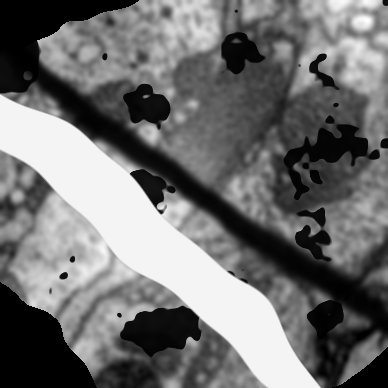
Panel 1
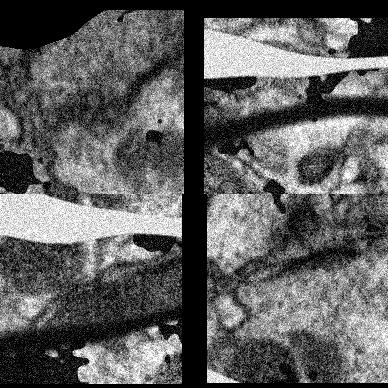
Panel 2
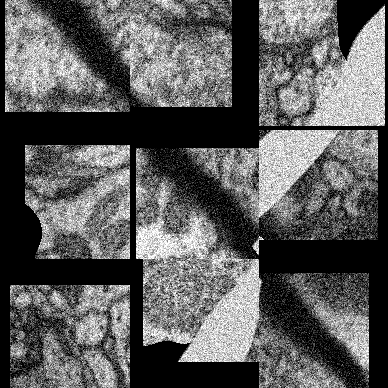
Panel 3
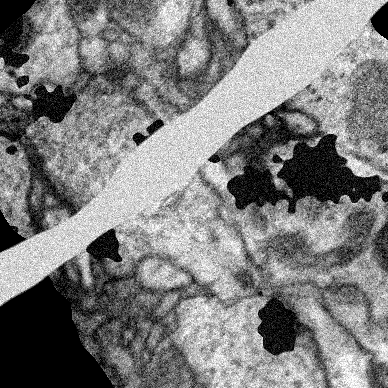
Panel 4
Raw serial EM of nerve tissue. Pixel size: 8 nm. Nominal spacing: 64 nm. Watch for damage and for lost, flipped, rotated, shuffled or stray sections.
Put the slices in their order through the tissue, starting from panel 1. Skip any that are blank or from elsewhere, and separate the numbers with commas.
1, 2, 3, 4

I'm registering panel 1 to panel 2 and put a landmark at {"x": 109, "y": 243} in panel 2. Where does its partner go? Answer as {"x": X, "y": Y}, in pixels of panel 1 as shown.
{"x": 275, "y": 170}

